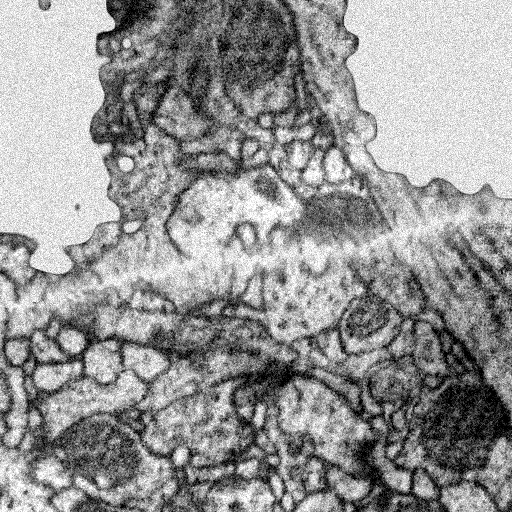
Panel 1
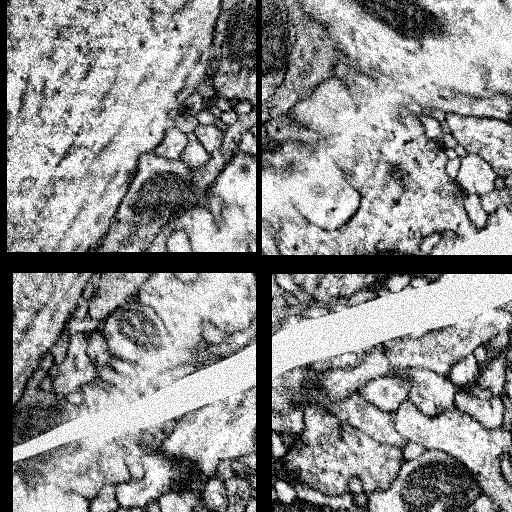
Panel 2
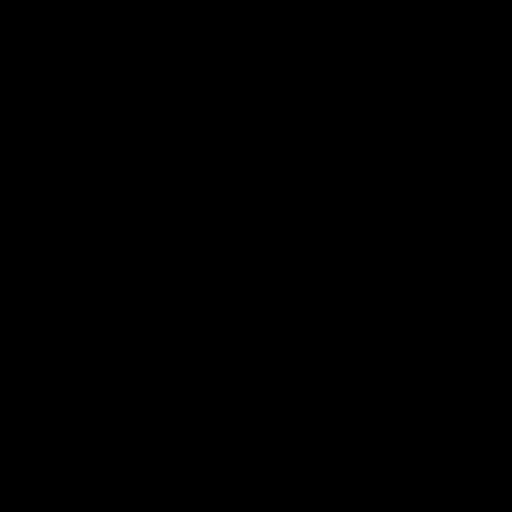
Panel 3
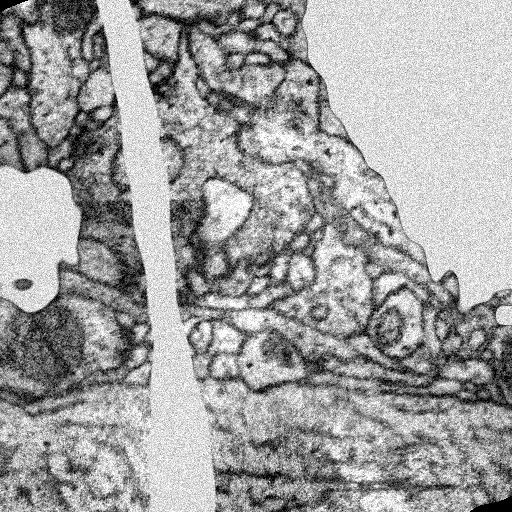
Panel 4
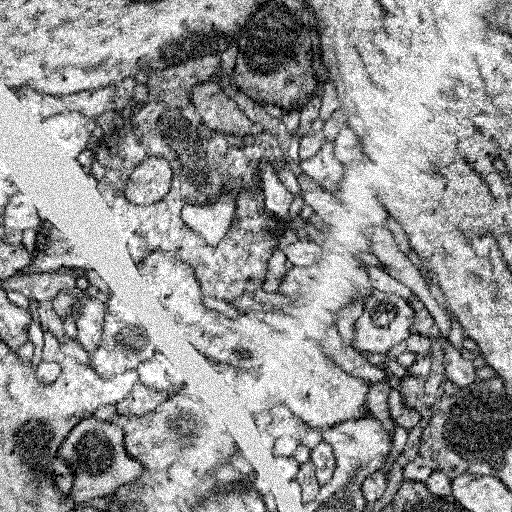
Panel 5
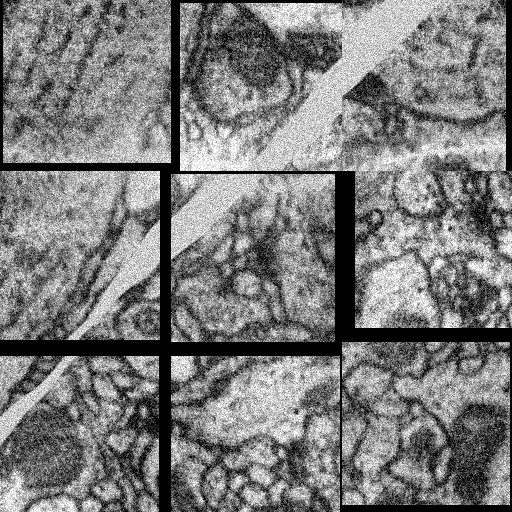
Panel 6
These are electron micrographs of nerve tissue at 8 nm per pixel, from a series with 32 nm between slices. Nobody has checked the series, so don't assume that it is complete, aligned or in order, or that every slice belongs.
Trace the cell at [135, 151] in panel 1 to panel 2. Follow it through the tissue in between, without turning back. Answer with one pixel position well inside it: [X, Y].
[396, 212]

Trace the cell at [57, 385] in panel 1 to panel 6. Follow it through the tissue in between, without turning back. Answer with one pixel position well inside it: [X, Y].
[471, 365]

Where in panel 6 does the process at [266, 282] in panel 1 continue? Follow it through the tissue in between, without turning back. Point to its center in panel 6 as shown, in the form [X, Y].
[211, 300]

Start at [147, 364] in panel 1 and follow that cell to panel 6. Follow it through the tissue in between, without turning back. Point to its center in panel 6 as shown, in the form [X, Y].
[366, 381]

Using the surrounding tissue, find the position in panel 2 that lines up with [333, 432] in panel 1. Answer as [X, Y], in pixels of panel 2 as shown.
[197, 454]

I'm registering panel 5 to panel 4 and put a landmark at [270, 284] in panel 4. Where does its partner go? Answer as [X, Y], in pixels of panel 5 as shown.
[297, 224]

